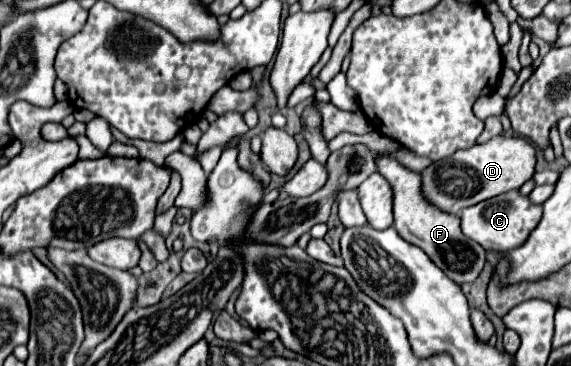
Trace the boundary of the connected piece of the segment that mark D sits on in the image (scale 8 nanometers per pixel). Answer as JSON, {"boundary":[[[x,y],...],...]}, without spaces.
{"boundary":[[[494,136],[484,144],[476,144],[468,150],[458,150],[452,156],[432,162],[420,172],[424,198],[442,212],[458,214],[462,208],[476,202],[494,198],[506,190],[520,188],[532,178],[536,164],[534,146],[526,138],[518,136]]]}

